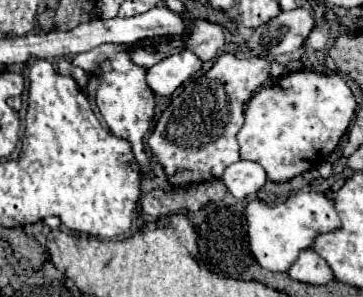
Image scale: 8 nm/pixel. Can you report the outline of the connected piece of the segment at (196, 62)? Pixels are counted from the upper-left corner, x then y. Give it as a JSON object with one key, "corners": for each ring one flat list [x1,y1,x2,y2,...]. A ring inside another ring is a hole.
{"corners":[[181,50,147,68,145,82,155,94,171,96,199,68,201,60,191,50]]}

